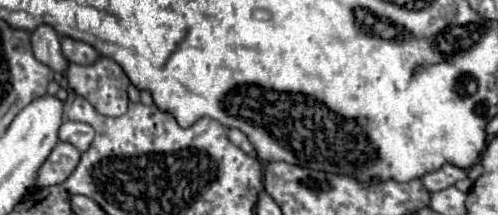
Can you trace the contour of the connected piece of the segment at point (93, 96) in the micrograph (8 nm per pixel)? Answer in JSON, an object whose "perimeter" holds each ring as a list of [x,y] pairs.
{"perimeter":[[[100,58],[92,66],[70,64],[68,86],[84,96],[100,114],[122,116],[128,108],[128,86],[130,80],[124,70],[110,58]]]}

